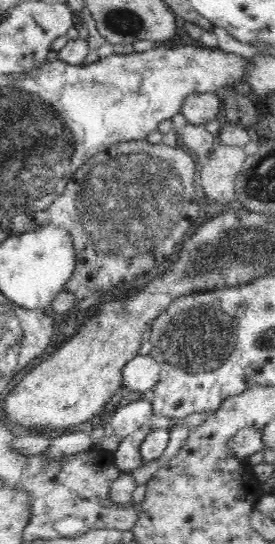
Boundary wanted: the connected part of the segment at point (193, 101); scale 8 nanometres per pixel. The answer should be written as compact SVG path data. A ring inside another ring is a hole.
M215 93L191 94L184 99L181 113L187 118L188 123L205 125L216 119L222 105L222 99Z

